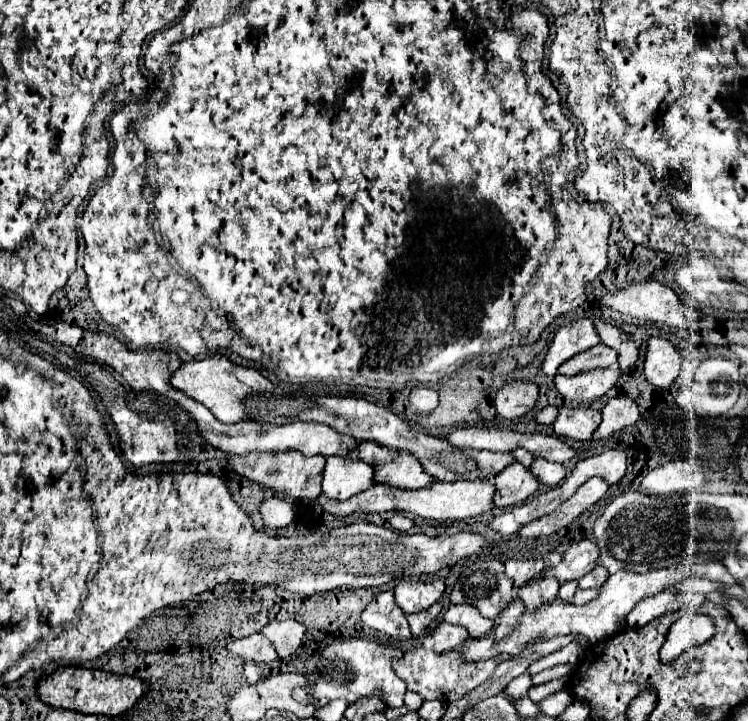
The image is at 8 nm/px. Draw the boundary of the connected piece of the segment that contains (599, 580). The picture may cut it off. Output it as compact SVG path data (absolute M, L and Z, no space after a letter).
M596 566L592 572L588 572L588 576L580 578L578 584L580 588L600 588L604 580L608 580L608 570L604 566Z

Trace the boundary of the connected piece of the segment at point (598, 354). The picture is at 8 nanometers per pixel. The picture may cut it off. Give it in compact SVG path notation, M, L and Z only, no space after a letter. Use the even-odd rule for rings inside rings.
M598 344L586 352L580 352L576 354L576 358L570 358L568 362L564 362L558 372L564 374L564 376L576 376L580 372L586 372L586 370L594 370L594 368L608 368L616 362L616 350L604 346L604 344Z

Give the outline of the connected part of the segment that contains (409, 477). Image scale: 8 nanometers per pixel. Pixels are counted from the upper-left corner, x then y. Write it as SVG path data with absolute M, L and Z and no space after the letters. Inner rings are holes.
M376 442L358 444L358 460L376 468L376 480L380 480L380 484L418 490L434 482L432 476L420 468L420 462L414 456L378 446Z

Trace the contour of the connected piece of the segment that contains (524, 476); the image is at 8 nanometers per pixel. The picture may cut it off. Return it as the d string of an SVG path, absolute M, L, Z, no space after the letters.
M518 462L504 468L504 472L494 476L494 506L514 506L518 502L524 502L528 496L532 496L540 482Z

